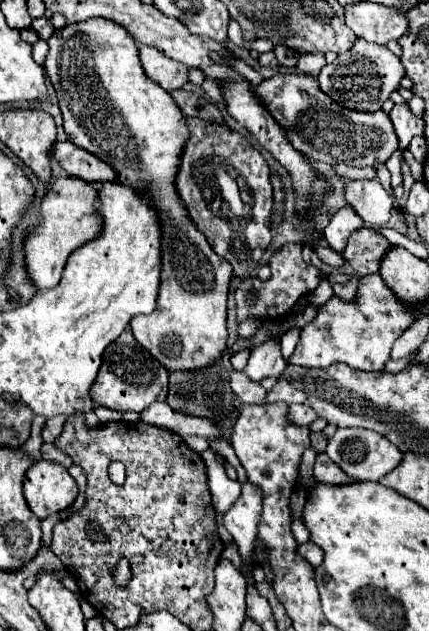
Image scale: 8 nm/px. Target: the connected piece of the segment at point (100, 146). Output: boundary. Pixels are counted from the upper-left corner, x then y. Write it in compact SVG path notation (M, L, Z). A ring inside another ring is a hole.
M81 21L79 25L65 25L63 29L55 31L47 43L49 53L43 67L57 91L59 109L63 113L63 127L69 135L69 141L111 165L111 169L117 173L117 181L121 185L133 187L157 211L163 251L157 307L149 315L137 315L131 321L131 331L135 339L165 365L167 371L203 369L203 365L211 365L211 361L217 361L219 353L227 349L225 311L233 269L211 249L207 237L195 227L175 187L175 173L179 173L181 155L189 139L185 117L169 93L163 93L163 89L151 85L151 81L143 77L137 45L131 41L131 37L127 37L125 29L119 29L119 25L111 25L111 21Z

